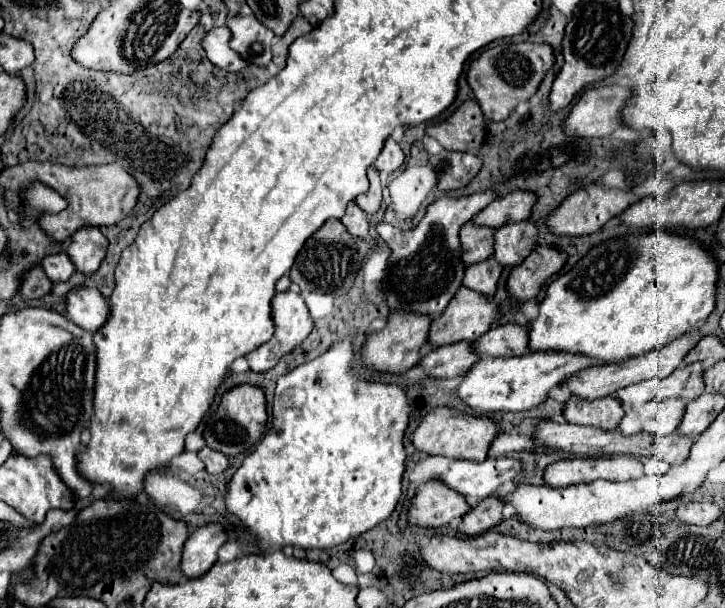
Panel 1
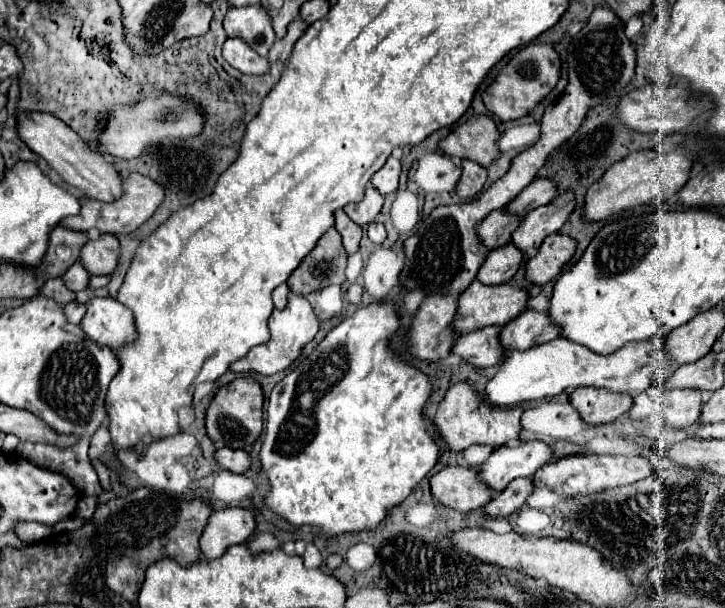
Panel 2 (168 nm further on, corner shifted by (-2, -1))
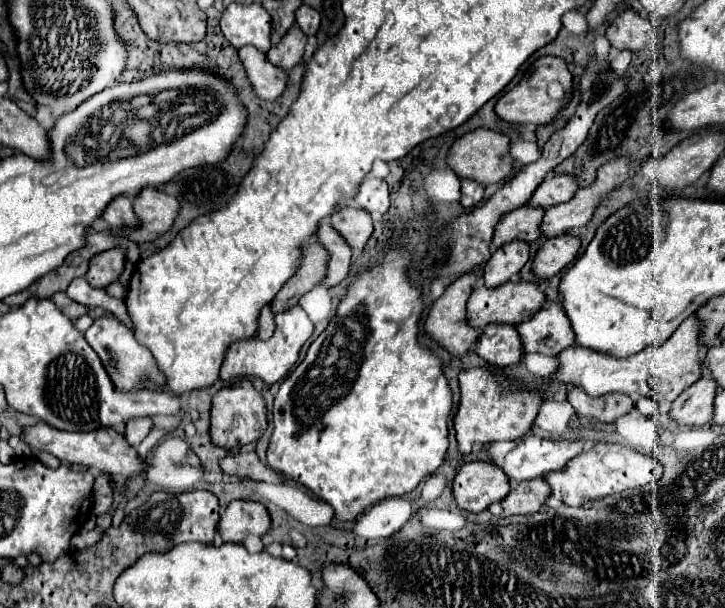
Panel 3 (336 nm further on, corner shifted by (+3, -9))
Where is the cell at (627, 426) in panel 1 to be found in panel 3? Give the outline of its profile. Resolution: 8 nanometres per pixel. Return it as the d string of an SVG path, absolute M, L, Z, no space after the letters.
M641 397L635 403L635 407L640 411L640 413L647 417L650 416L650 418L653 418L654 420L657 420L660 415L658 402L653 399Z

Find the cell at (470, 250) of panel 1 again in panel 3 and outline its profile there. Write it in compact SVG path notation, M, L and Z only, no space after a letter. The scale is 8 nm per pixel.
M530 205L518 207L504 215L504 219L494 227L492 245L500 247L510 241L526 241L532 243L540 237L540 219L544 209L532 209Z

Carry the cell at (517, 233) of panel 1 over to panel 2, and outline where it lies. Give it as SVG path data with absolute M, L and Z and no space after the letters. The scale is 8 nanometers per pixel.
M565 191L549 205L529 211L523 217L519 229L513 233L513 243L521 247L523 253L529 253L531 249L535 253L547 235L557 233L567 223L575 205L577 201L573 197L573 191Z

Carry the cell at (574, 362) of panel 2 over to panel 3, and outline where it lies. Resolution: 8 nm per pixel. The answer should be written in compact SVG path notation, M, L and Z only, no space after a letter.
M688 317L672 337L662 345L650 345L644 351L630 355L626 359L612 359L608 355L596 355L584 347L572 345L558 355L558 367L550 375L550 383L582 387L590 397L602 397L610 393L624 393L630 397L648 397L662 401L668 397L672 403L686 387L696 383L702 377L702 359L704 349L698 343L698 323L696 317Z

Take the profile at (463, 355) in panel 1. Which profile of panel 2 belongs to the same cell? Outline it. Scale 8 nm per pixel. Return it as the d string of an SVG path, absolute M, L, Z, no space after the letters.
M483 327L467 335L459 335L459 339L453 345L453 353L461 355L463 361L475 365L475 367L491 367L501 363L505 357L505 349L499 341L501 327Z

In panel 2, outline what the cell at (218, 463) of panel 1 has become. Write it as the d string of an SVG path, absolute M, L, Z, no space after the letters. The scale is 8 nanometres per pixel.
M219 447L215 451L217 461L233 471L233 473L245 473L251 467L251 455L245 449L231 449L231 447Z

